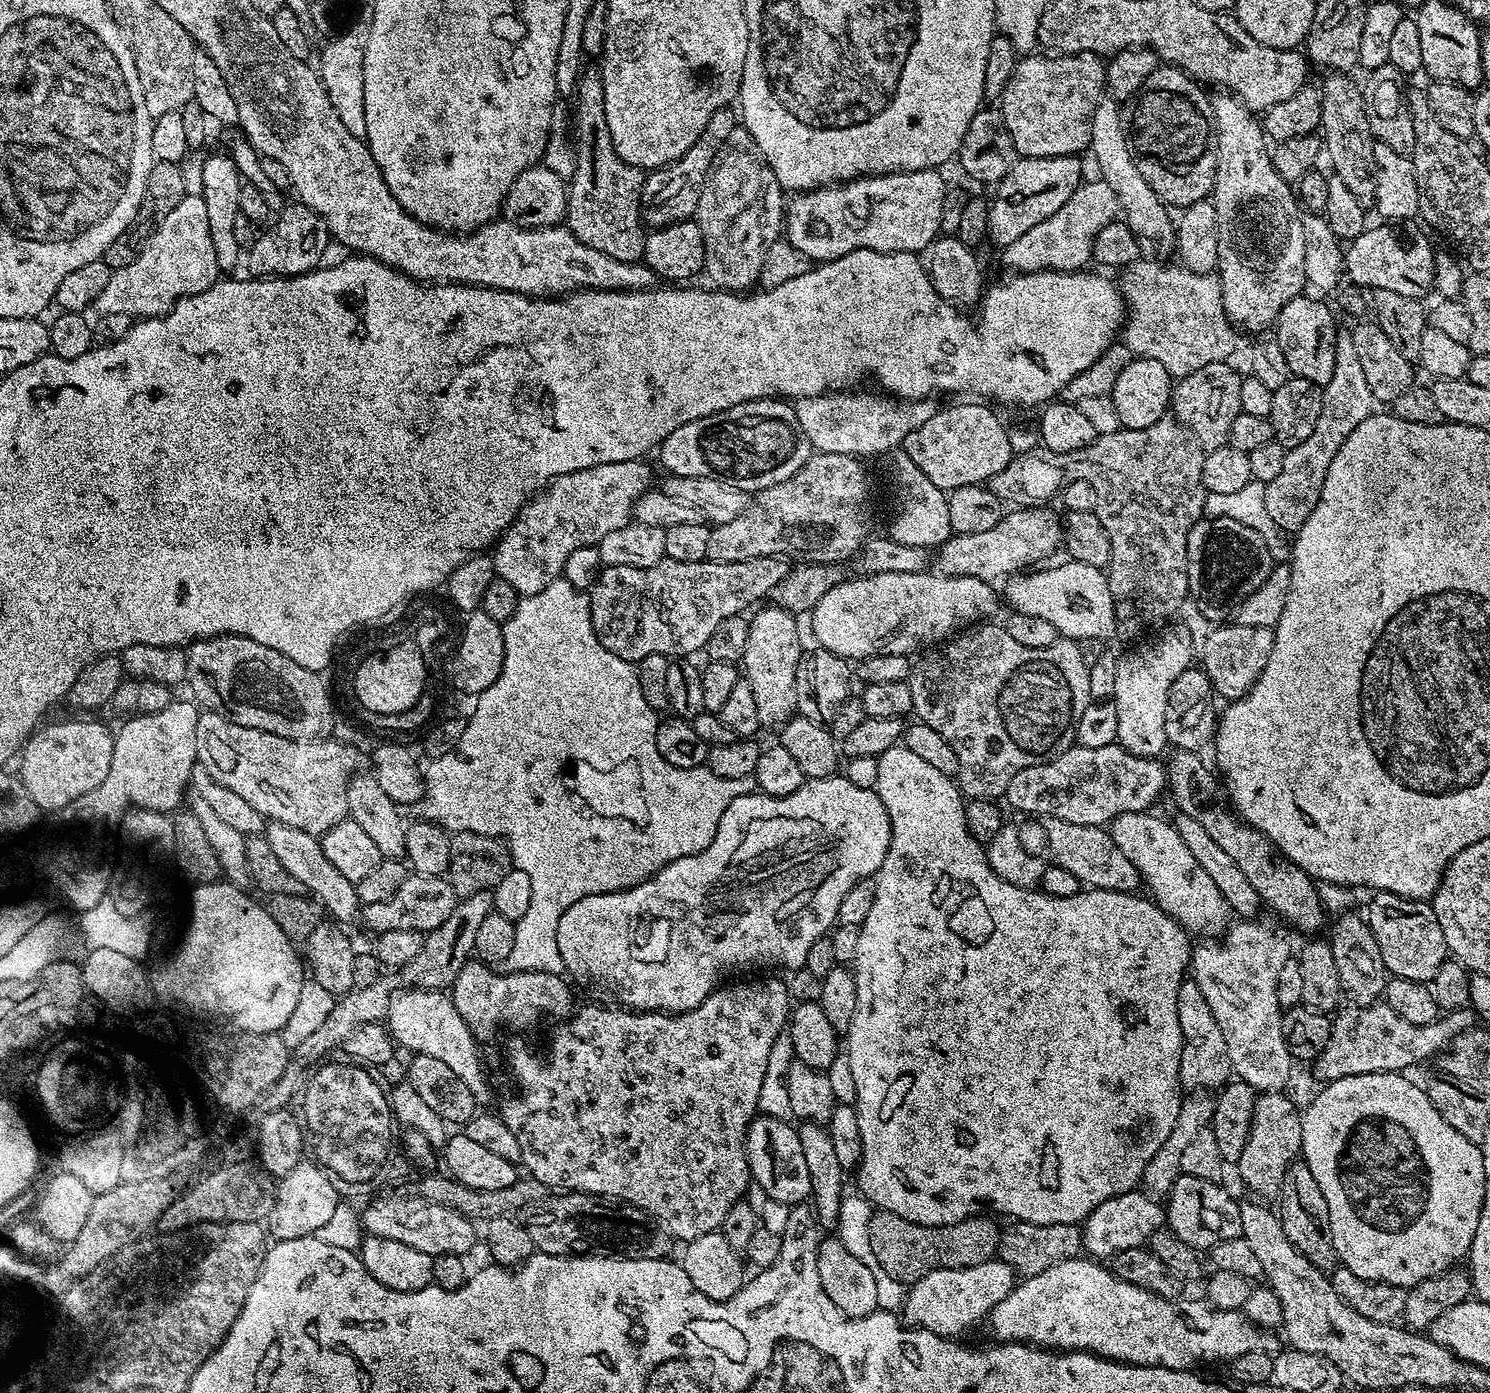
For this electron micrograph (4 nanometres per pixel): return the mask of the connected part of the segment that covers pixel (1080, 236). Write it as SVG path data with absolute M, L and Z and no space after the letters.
M1093 178L1092 181L1082 182L1066 198L1065 204L1050 218L1038 222L1022 238L1010 242L999 253L1000 264L1004 268L1012 268L1013 273L1022 272L1043 272L1051 270L1054 272L1078 272L1089 267L1092 260L1093 240L1098 236L1098 230L1102 226L1113 223L1118 216L1118 205L1114 190L1104 180Z

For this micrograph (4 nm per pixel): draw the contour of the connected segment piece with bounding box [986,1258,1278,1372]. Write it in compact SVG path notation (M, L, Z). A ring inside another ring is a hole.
M1077 1258L1075 1260L1067 1260L1066 1262L1058 1262L1058 1266L1050 1266L1050 1270L1042 1270L1042 1274L1034 1274L1027 1278L1021 1279L1013 1288L1012 1292L1006 1296L994 1308L992 1313L988 1315L986 1321L987 1327L992 1327L992 1332L997 1341L1015 1342L1018 1344L1030 1344L1037 1348L1046 1348L1057 1352L1089 1352L1095 1356L1101 1356L1107 1360L1116 1360L1119 1364L1137 1364L1138 1366L1154 1366L1155 1368L1169 1368L1170 1370L1178 1370L1179 1372L1187 1372L1189 1370L1199 1369L1199 1364L1220 1364L1238 1358L1238 1354L1250 1354L1251 1352L1267 1352L1269 1354L1277 1351L1278 1345L1271 1331L1252 1324L1243 1311L1232 1311L1230 1309L1216 1309L1205 1302L1203 1299L1188 1300L1184 1304L1184 1312L1179 1308L1176 1300L1167 1300L1158 1294L1150 1294L1150 1290L1142 1290L1138 1286L1134 1286L1130 1282L1126 1282L1122 1278L1118 1278L1112 1272L1111 1267L1105 1266L1103 1263L1097 1262L1092 1258Z

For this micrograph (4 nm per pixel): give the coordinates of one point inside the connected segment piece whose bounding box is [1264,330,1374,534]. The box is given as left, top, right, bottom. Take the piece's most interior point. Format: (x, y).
(1346, 400)

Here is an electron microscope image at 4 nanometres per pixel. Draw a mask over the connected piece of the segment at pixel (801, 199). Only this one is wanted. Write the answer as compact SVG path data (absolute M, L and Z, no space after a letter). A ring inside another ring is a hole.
M931 168L917 172L885 172L883 176L861 176L839 186L814 188L810 192L793 195L787 201L783 222L786 239L795 251L812 262L837 260L854 250L923 253L941 235L942 198L946 183L940 174Z

